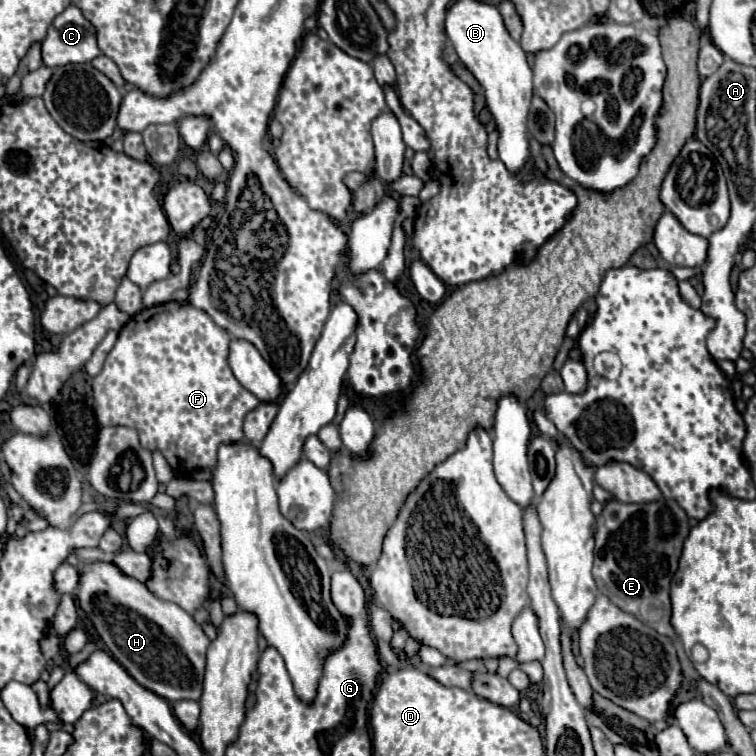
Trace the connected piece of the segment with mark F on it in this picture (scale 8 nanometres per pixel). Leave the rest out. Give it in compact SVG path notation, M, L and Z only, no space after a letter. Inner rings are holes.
M171 300L143 308L119 330L119 338L107 354L101 374L93 378L95 414L99 424L135 428L139 432L141 446L151 452L159 450L175 474L191 474L201 468L215 470L217 448L227 442L243 440L243 418L259 404L259 400L237 382L229 368L229 342L231 336L227 330L217 326L207 312L191 306L189 302Z

